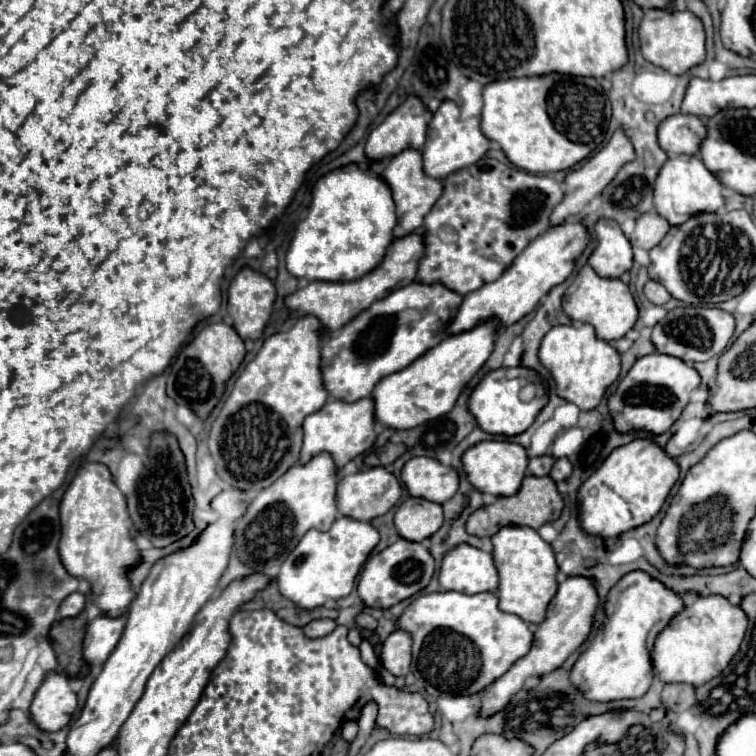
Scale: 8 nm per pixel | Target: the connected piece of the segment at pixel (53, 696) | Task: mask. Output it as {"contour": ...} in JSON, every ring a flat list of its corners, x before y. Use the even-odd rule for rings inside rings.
{"contour":[[48,674,36,692,30,712,34,722,46,732,58,732,68,726,72,714,78,710,76,692,62,674]]}

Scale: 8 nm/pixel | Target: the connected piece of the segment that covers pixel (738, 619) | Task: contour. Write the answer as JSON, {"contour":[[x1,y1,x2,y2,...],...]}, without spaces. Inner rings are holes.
{"contour":[[720,594,698,596,694,604,676,614,676,618,672,618,672,622,658,634,652,652,654,672,664,682,686,682,700,686,716,678,728,666,728,662,736,656,746,630,748,616,740,606,730,604,728,598]]}

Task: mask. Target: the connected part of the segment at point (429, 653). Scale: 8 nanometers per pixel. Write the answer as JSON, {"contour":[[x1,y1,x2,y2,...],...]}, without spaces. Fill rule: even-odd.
{"contour":[[434,592,434,594,418,596,418,598,402,612,402,616,398,618,398,628,410,632,410,636,412,636,412,672,414,672,414,674,420,674,420,678,424,680,426,692,430,692,430,694,434,694,434,696,458,696,458,694,460,694,460,696,468,696,468,694,474,694,474,692,484,690,484,688,490,686,494,680,498,680,500,676,504,676,522,656,526,656,528,650,530,650,530,646,532,646,532,640,534,640,534,634,532,634,530,626,528,626,520,616,502,612,502,610,498,608,498,596,496,596,496,594,490,594,490,592,482,592,482,594]]}

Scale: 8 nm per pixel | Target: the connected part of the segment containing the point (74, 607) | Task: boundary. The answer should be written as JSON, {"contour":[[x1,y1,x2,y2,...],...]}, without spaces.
{"contour":[[80,592,70,594,62,604,60,604,60,616,78,616,86,606,86,596]]}

